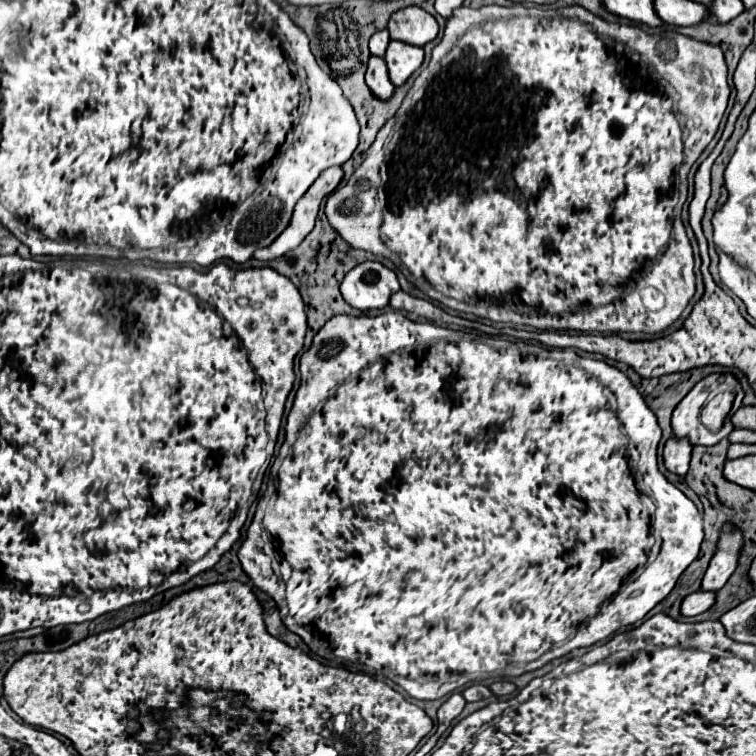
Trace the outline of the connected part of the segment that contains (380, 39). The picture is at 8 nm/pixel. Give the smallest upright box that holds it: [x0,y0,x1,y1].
[369,30,389,56]

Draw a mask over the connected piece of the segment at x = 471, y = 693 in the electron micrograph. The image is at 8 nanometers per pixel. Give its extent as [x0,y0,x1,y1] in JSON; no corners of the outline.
[463,684,491,702]

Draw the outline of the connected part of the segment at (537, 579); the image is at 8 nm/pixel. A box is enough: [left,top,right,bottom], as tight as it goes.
[237,312,703,700]

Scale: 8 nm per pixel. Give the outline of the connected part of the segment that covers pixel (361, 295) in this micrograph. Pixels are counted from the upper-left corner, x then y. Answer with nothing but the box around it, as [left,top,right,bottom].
[341,260,399,310]

